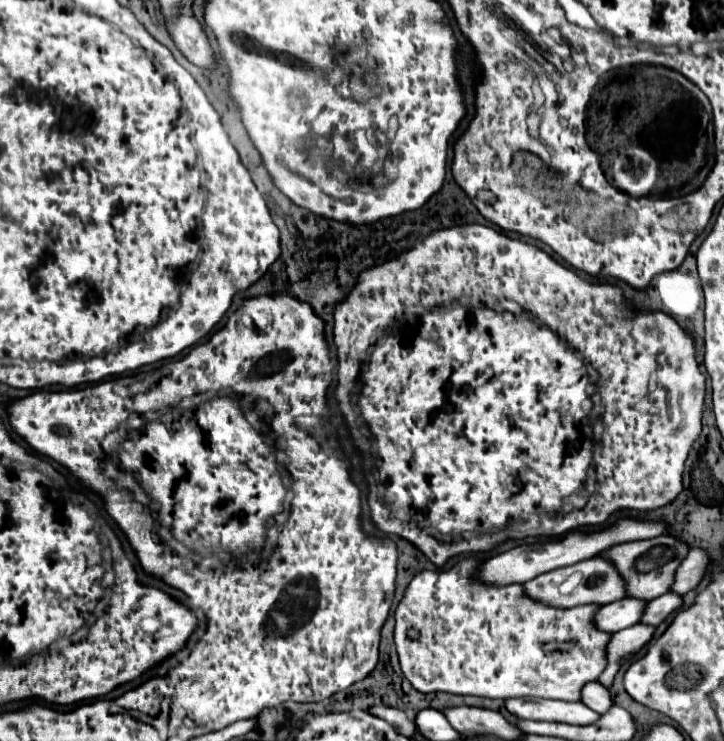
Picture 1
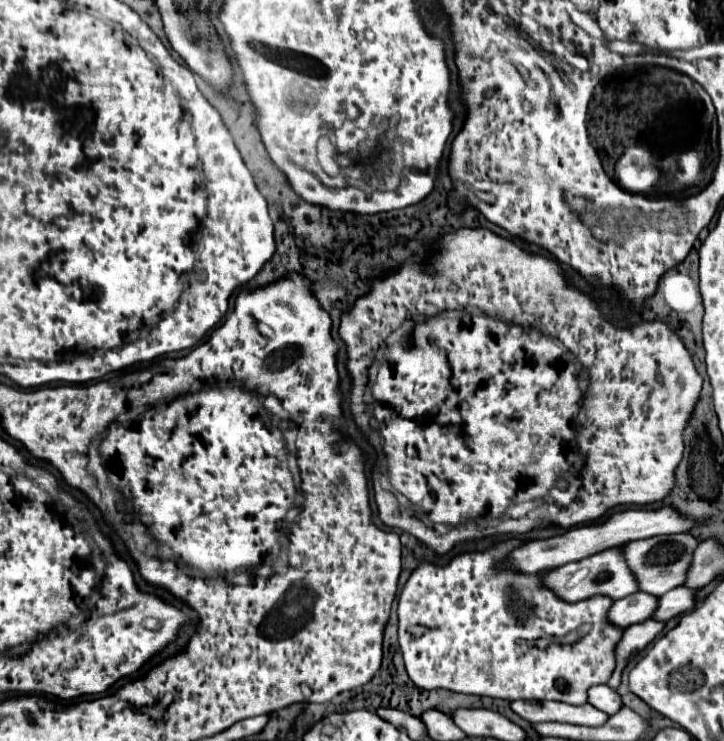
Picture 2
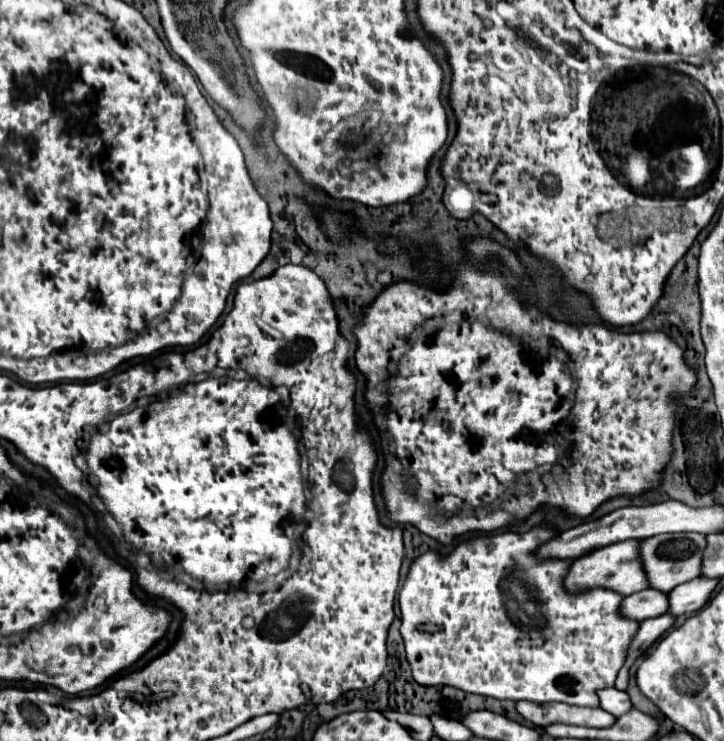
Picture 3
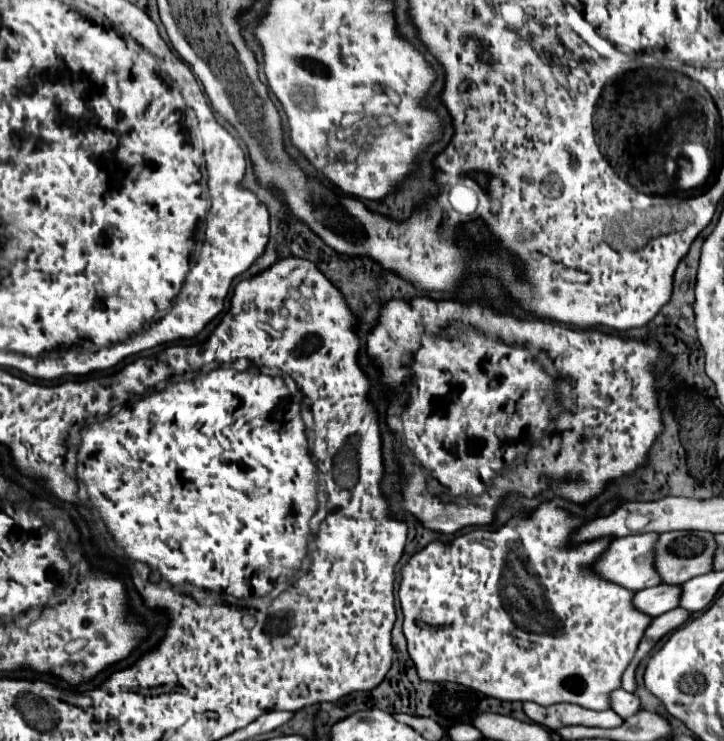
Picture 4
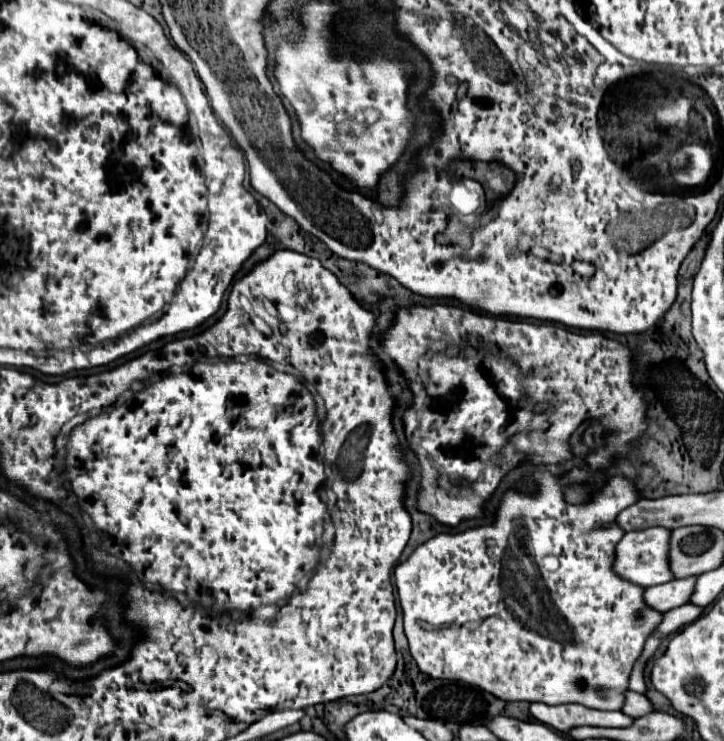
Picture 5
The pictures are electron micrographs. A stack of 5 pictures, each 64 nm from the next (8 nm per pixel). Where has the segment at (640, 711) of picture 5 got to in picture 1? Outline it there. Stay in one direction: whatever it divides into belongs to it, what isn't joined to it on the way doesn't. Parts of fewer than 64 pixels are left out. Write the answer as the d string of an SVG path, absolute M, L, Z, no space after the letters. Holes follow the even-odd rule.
M588 682L584 688L582 688L582 702L596 710L598 714L604 714L608 712L608 708L612 708L612 698L610 698L610 692L608 688L604 688L600 682Z

